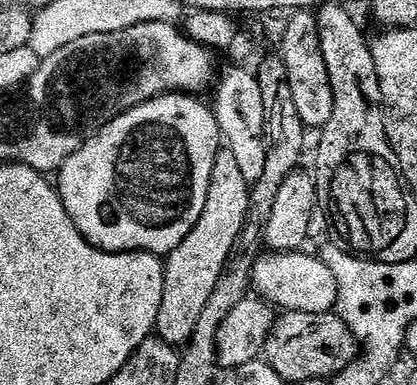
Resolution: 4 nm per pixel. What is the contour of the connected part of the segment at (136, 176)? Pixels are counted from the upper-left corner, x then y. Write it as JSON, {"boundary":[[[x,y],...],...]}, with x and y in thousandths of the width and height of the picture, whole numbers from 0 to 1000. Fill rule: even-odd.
{"boundary":[[[408,244],[376,249],[369,260],[343,265],[295,299],[276,304],[240,343],[223,345],[197,374],[189,392],[156,413],[156,426],[141,442],[141,460],[146,457],[146,478],[141,475],[146,519],[156,530],[161,556],[180,577],[189,608],[199,608],[199,618],[218,642],[235,644],[240,655],[357,655],[365,665],[396,670],[439,631],[448,618],[448,608],[458,608],[458,597],[472,584],[487,545],[496,535],[496,504],[506,483],[506,447],[516,431],[520,397],[532,392],[535,384],[530,340],[520,325],[520,304],[513,301],[508,278],[499,268],[480,270],[472,260],[480,257],[463,244]]]}

